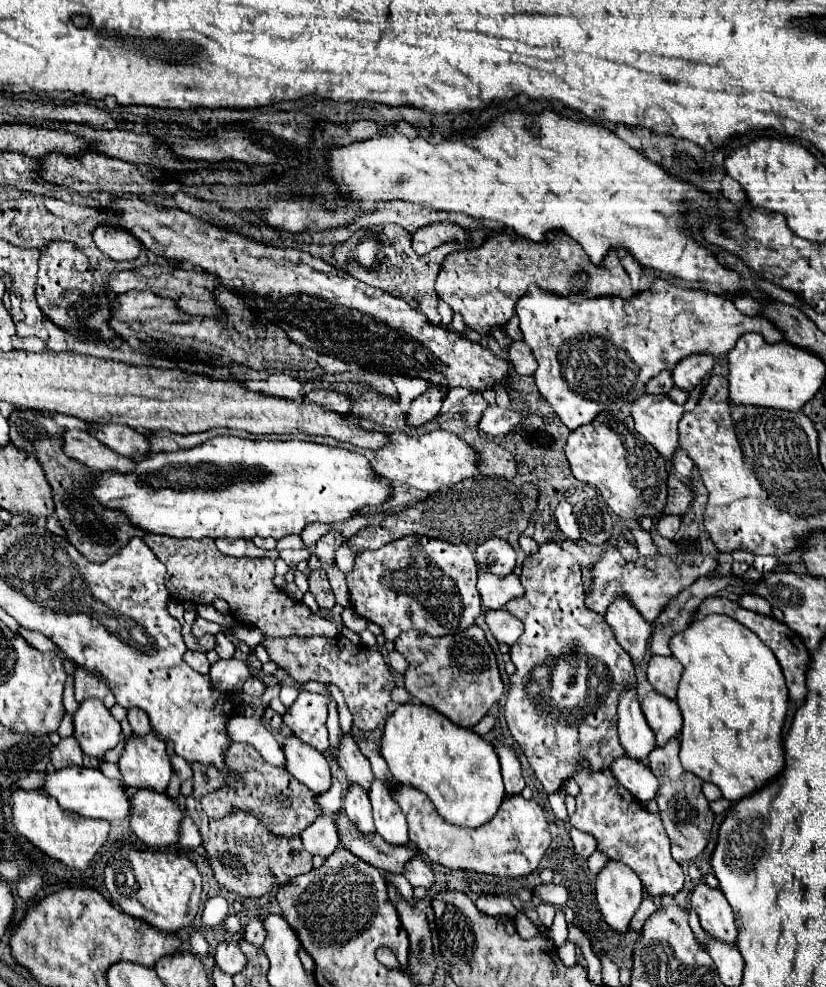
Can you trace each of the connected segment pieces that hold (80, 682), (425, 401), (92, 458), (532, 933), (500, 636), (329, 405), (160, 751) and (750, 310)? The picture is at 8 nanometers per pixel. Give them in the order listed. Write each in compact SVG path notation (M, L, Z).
M78 667L74 673L74 695L78 703L82 703L84 699L100 699L104 703L114 703L112 691L100 679L96 679L94 675L88 675L84 669L78 669Z
M432 383L432 387L422 393L420 397L416 397L410 405L410 411L408 411L408 423L418 427L418 425L424 425L426 421L434 419L438 413L440 413L440 407L444 403L444 397L446 397L446 391L450 387L436 387Z
M66 429L62 435L62 451L76 459L78 463L86 463L92 471L132 471L134 461L130 461L124 455L116 455L116 451L104 447L96 437L92 437L88 431L78 429Z
M522 913L516 915L516 927L518 927L518 933L520 933L522 939L532 939L532 937L536 937L536 935L542 933L542 929L540 929L536 923L532 923L532 921L530 921L526 915L522 915Z
M506 609L486 611L486 623L498 643L514 645L516 639L522 635L522 623Z
M316 389L316 391L310 391L306 395L306 401L312 401L312 403L318 403L322 405L324 409L328 411L336 411L336 413L350 413L350 409L354 407L354 399L350 395L344 395L344 393L338 393L338 391L330 391L330 389Z
M148 733L144 737L128 737L118 767L122 773L122 781L130 789L142 787L164 793L172 777L170 757L166 755L166 743L154 733Z
M738 295L738 297L734 297L734 305L736 305L736 309L738 311L742 311L744 315L758 315L758 301L756 299L752 299L752 297L748 297L748 295Z

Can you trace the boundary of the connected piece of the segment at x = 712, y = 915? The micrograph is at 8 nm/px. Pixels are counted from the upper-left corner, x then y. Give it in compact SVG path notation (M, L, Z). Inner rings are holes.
M702 881L694 887L690 895L690 903L692 909L698 913L700 925L708 935L724 943L736 945L738 931L736 931L732 907L728 907L728 901L724 899L724 893L720 889L712 889Z

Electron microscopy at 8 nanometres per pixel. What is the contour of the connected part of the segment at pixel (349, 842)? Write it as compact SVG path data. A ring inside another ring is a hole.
M340 811L332 815L332 819L340 835L340 847L352 851L356 857L374 865L380 871L400 873L406 861L418 855L412 847L392 847L390 843L384 843L378 833L362 835L362 831L358 831L358 827L352 827L350 819Z

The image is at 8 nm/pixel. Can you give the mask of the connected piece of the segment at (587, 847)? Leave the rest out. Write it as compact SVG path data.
M572 829L572 841L574 841L576 853L582 855L582 857L590 857L598 847L598 841L596 841L594 835L578 831L578 829Z

